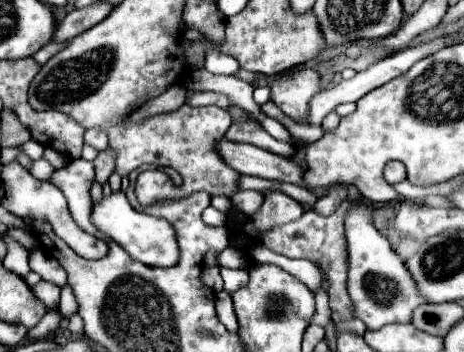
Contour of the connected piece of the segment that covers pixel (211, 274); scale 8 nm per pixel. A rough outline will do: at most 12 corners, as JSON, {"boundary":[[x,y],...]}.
{"boundary":[[204,267],[202,281],[214,291],[222,291],[218,267]]}

